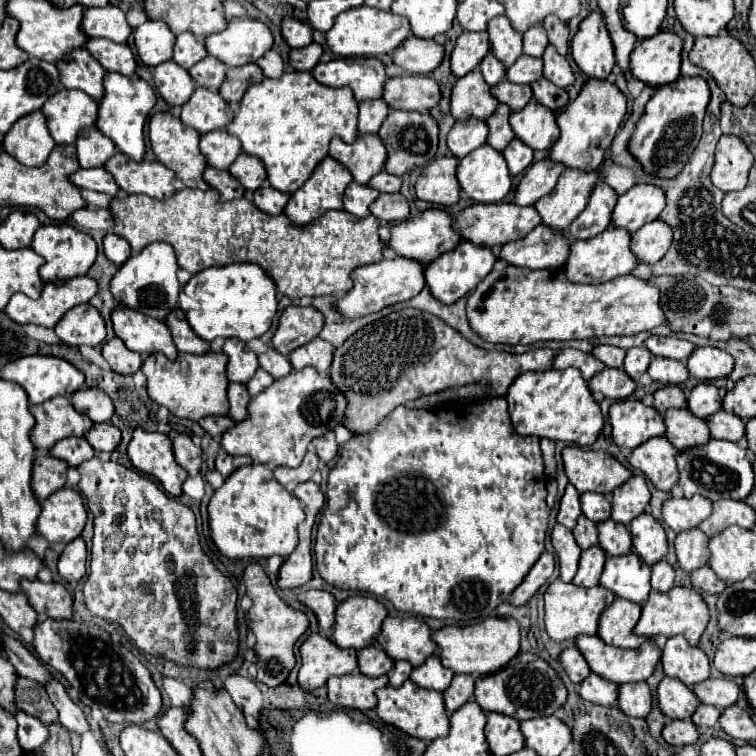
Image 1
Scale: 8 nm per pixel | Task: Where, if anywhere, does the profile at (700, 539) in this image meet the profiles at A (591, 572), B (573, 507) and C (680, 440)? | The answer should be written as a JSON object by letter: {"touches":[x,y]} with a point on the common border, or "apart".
{"A":"apart","B":"apart","C":"apart"}

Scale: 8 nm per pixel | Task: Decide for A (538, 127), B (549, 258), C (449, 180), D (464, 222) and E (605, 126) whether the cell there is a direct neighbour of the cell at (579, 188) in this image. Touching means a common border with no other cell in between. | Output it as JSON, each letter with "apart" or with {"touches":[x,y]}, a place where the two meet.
{"A":"apart","B":{"touches":[551,228]},"C":"apart","D":{"touches":[537,213]},"E":{"touches":[579,169]}}

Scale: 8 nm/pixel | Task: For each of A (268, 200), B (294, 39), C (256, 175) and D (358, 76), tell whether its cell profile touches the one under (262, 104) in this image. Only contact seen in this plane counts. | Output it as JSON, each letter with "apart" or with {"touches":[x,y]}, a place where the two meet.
{"A":{"touches":[277,189]},"B":"apart","C":{"touches":[260,164]},"D":{"touches":[335,88]}}

